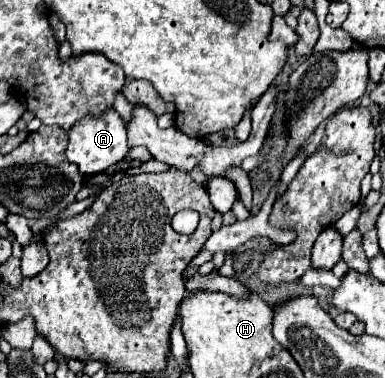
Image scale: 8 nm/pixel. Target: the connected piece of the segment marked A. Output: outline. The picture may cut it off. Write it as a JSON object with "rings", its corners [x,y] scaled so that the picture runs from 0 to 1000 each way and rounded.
{"rings":[[[296,288],[265,304],[265,315],[218,315],[213,325],[203,325],[203,336],[192,336],[192,347],[177,347],[177,368],[182,368],[177,399],[171,399],[177,426],[197,431],[203,452],[218,468],[275,458],[291,437],[312,431],[338,394],[327,373],[327,331]]]}

